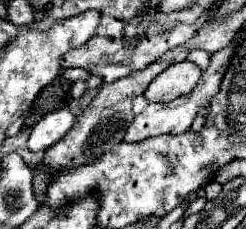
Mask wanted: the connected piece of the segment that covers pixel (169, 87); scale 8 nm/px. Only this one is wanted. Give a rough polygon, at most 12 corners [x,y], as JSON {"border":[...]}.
{"border":[[175,62],[145,90],[149,102],[171,102],[197,86],[201,68]]}

